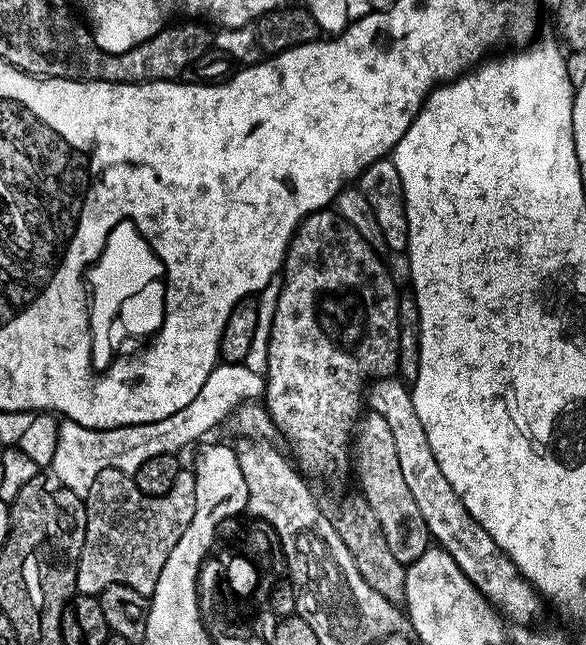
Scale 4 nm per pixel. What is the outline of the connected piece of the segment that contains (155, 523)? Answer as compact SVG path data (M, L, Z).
M107 468L94 478L92 489L86 494L84 509L88 515L88 527L84 533L84 548L80 551L80 561L76 567L76 592L81 596L99 597L102 590L111 584L125 584L138 594L151 597L152 591L158 586L158 574L162 574L162 566L166 566L166 558L170 558L170 550L182 538L186 526L194 518L196 509L196 473L192 470L181 470L178 482L166 496L151 501L152 509L140 516L140 532L132 529L132 496L134 497L134 480L129 473L117 468Z

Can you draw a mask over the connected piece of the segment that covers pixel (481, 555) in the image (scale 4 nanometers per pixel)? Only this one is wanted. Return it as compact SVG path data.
M399 378L373 379L366 388L366 404L371 411L382 414L382 418L386 418L387 424L390 425L390 430L394 434L394 443L396 443L398 463L402 466L402 475L406 486L410 486L410 495L414 497L414 502L418 502L418 510L426 522L429 537L439 547L447 550L450 558L454 558L454 562L458 562L458 570L462 570L462 574L466 574L466 578L470 578L470 582L474 582L477 590L487 597L489 603L499 609L509 621L511 621L510 619L517 620L520 626L531 625L528 624L531 620L536 620L543 614L544 607L546 607L545 601L536 591L536 587L522 575L518 566L514 566L514 562L498 546L498 542L494 542L494 538L490 538L490 534L486 534L486 530L482 530L482 526L478 526L478 522L474 522L474 518L470 514L470 510L466 510L462 498L458 494L454 494L454 486L450 486L450 482L446 482L446 474L442 474L442 470L438 467L438 458L434 458L434 450L430 450L430 441L426 438L426 430L422 430L422 422L414 410L409 385Z

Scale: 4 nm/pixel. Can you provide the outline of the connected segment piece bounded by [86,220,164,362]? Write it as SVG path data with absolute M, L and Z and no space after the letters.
M120 220L114 230L110 230L104 249L86 273L86 287L90 293L88 331L92 333L93 361L99 362L108 356L106 326L110 322L100 322L100 318L119 316L120 300L125 300L128 292L135 292L136 288L159 281L163 276L164 261L156 257L156 251L148 245L147 238L136 228L135 222Z

